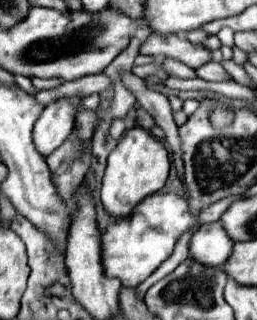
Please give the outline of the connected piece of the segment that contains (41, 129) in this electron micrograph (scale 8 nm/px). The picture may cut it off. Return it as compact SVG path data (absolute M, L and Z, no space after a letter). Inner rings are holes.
M59 98L51 102L33 128L33 144L41 156L49 156L55 148L67 140L73 130L75 110L79 106L79 98Z

